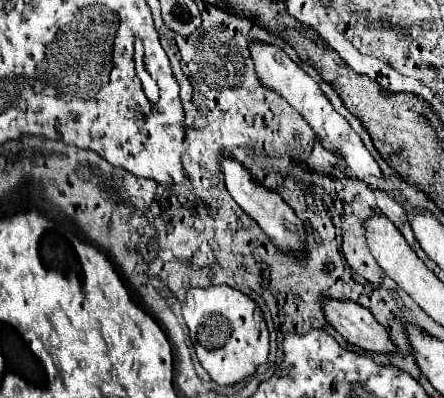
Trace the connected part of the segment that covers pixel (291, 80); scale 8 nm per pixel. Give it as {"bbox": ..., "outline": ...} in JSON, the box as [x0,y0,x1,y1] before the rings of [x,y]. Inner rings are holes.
{"bbox":[249,43,383,181],"outline":[[[251,43],[249,49],[251,49],[251,57],[253,57],[253,63],[255,63],[255,73],[257,73],[259,81],[265,83],[265,87],[269,87],[269,89],[279,91],[279,95],[283,95],[283,99],[289,101],[289,105],[309,123],[309,127],[313,129],[317,141],[325,149],[339,153],[339,157],[345,161],[345,175],[347,177],[359,179],[359,181],[363,181],[365,175],[383,177],[377,161],[365,149],[365,145],[359,139],[359,135],[331,107],[331,103],[327,101],[327,97],[323,95],[323,91],[319,89],[319,85],[297,63],[293,63],[283,49],[275,47],[275,45],[263,45],[263,43]]]}

